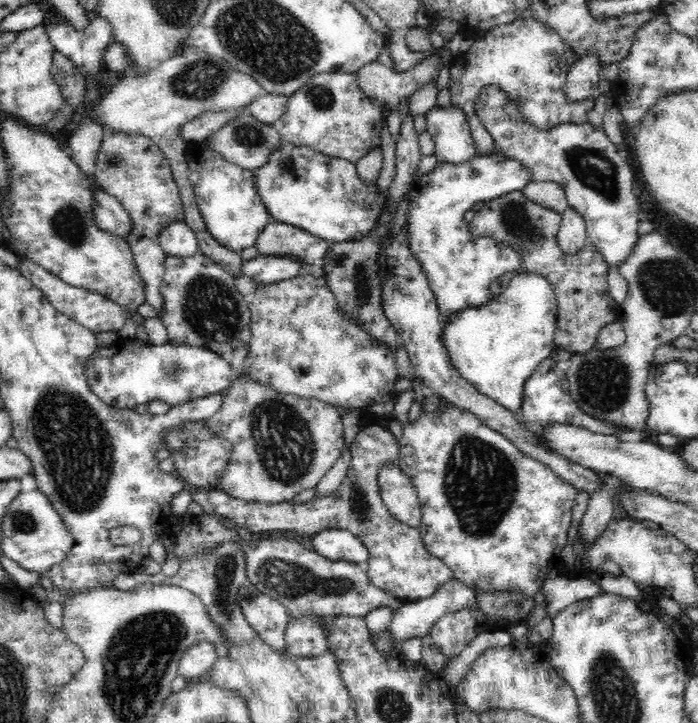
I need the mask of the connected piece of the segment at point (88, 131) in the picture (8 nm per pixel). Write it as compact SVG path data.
M84 118L80 122L80 126L73 131L72 136L65 137L72 149L70 156L76 161L78 167L90 176L90 179L96 179L95 160L106 132L98 122L90 120L90 118Z

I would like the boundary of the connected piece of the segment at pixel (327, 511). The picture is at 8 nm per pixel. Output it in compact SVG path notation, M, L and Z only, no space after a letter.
M369 424L361 427L351 444L350 468L342 484L328 496L314 497L304 504L293 504L293 500L278 504L263 504L262 501L244 501L229 496L221 489L208 490L208 501L214 506L214 515L222 516L234 524L240 532L248 532L260 541L260 534L274 534L282 530L296 530L300 534L314 537L322 531L333 529L348 531L360 539L368 548L367 574L370 583L392 594L405 604L433 596L439 587L454 579L452 569L438 557L428 552L422 540L420 528L400 523L390 515L380 497L378 472L382 465L398 463L401 444L390 429Z

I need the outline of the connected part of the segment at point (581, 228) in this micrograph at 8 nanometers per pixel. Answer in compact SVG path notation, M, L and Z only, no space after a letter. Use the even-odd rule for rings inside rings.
M566 207L560 228L557 232L558 245L563 252L572 254L578 252L587 242L587 228L584 217L578 213L578 209Z

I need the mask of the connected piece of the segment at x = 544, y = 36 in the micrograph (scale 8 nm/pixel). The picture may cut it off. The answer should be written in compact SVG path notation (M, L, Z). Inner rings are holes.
M530 18L518 19L499 24L475 40L468 52L460 53L450 64L449 90L450 103L458 104L465 110L469 120L474 151L478 155L494 153L494 139L482 126L474 110L475 99L486 86L496 86L507 95L520 109L522 118L534 129L546 130L560 124L587 123L587 113L594 108L594 99L578 100L570 103L564 93L569 71L564 59L566 44L557 32Z

